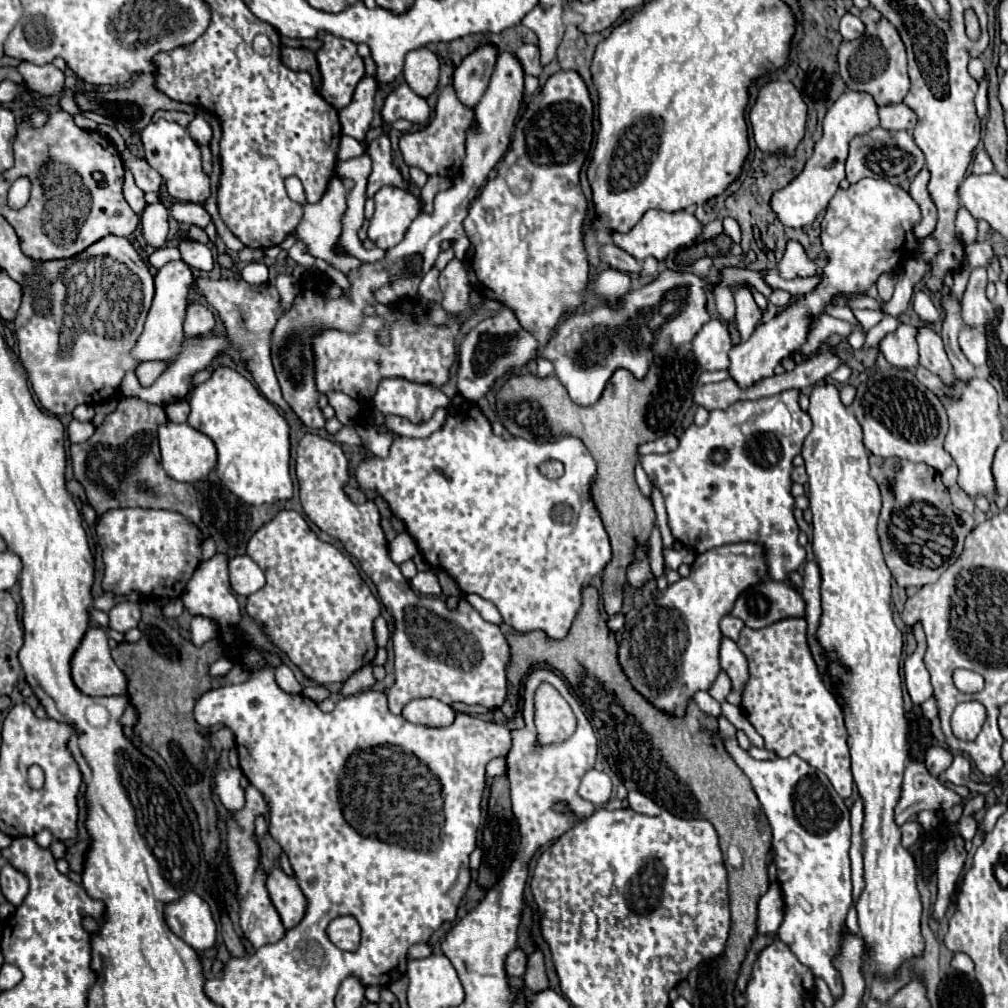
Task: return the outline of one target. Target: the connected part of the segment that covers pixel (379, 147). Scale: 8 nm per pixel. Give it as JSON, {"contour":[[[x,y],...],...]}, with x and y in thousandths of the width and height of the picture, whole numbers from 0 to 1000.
{"contour":[[[383,134],[371,138],[363,154],[369,158],[369,172],[365,174],[365,186],[363,186],[363,195],[369,197],[373,189],[381,184],[389,184],[401,189],[407,189],[407,182],[399,176],[399,172],[393,168],[389,160],[389,148],[387,148],[387,138]]]}

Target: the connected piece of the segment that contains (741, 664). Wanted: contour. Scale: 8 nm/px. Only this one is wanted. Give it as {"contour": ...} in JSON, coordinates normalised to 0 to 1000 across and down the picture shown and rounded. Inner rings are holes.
{"contour":[[[720,632],[716,634],[716,640],[714,640],[714,660],[716,660],[716,666],[720,666],[720,670],[726,676],[726,686],[720,693],[726,699],[736,699],[736,686],[742,676],[742,658],[738,648],[732,644],[732,640]]]}

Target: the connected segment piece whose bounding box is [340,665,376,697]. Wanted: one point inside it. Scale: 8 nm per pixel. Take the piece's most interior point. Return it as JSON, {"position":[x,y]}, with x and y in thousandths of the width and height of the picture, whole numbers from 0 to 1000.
{"position":[358,675]}

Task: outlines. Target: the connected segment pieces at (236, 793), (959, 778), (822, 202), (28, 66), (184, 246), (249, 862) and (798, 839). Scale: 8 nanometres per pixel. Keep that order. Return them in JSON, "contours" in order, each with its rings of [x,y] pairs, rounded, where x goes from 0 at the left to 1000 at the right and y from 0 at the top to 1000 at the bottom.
{"contours":[[[[226,763],[226,765],[216,765],[214,767],[214,787],[224,802],[224,791],[242,791],[242,785],[238,781],[238,765],[236,763]]],[[[948,747],[946,749],[946,755],[944,759],[931,771],[933,777],[946,777],[946,779],[960,779],[962,775],[962,767],[964,767],[964,759],[962,759],[962,753],[954,747]]],[[[839,90],[819,112],[817,116],[817,132],[815,138],[808,144],[806,156],[800,160],[798,170],[778,188],[766,193],[766,207],[772,217],[782,225],[798,225],[804,223],[812,211],[821,203],[825,193],[831,188],[831,182],[837,178],[837,160],[841,156],[841,142],[847,134],[861,132],[871,126],[871,104],[863,92]]],[[[20,63],[18,70],[24,76],[24,82],[44,96],[52,96],[62,90],[63,72],[56,68],[52,63],[42,64],[42,66],[32,64],[32,63]]],[[[179,235],[177,247],[179,247],[179,251],[181,251],[181,257],[183,257],[190,267],[210,269],[212,257],[210,257],[210,249],[208,249],[206,243],[196,241],[196,239],[188,237],[188,235]]],[[[246,779],[244,783],[244,799],[242,803],[232,807],[232,814],[226,816],[226,854],[234,866],[236,872],[236,894],[238,894],[238,920],[242,930],[256,941],[266,936],[276,936],[284,922],[266,890],[266,884],[262,880],[262,864],[256,858],[256,838],[252,834],[252,811],[260,807],[266,807],[266,799],[260,791],[260,787],[252,781]]],[[[712,711],[712,721],[718,727],[720,741],[730,755],[730,759],[742,769],[746,775],[746,781],[758,801],[758,807],[764,814],[766,820],[766,838],[770,844],[770,862],[772,862],[772,876],[778,888],[780,896],[780,908],[778,916],[772,922],[772,932],[776,932],[782,941],[792,949],[796,957],[802,957],[808,965],[808,969],[815,969],[825,987],[835,985],[835,975],[833,975],[833,965],[825,957],[825,949],[831,945],[831,934],[833,926],[837,920],[839,906],[845,896],[845,874],[843,874],[843,852],[841,852],[841,842],[843,842],[843,803],[837,799],[837,793],[827,787],[827,781],[823,779],[821,771],[796,755],[792,749],[784,749],[780,753],[770,753],[770,755],[750,755],[742,749],[742,745],[734,743],[730,735],[730,721],[718,711]]]]}

